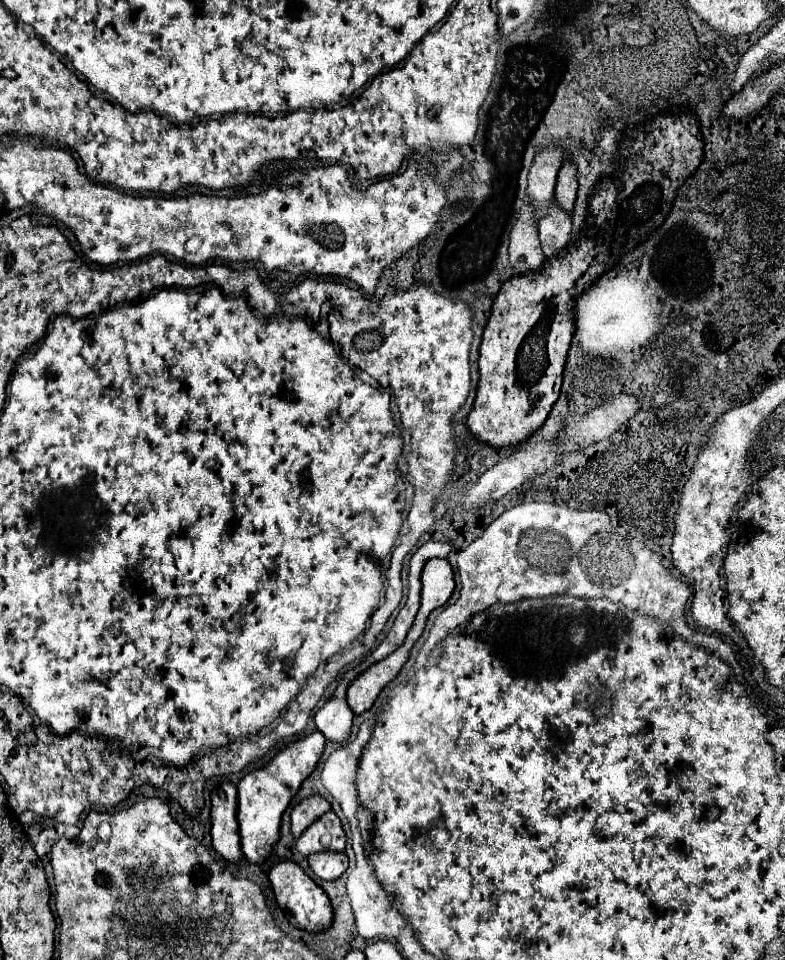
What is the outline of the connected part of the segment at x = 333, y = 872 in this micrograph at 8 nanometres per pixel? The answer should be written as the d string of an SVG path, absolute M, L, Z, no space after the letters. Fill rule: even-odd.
M317 852L311 854L309 866L313 874L321 880L337 880L347 870L347 854L345 852Z

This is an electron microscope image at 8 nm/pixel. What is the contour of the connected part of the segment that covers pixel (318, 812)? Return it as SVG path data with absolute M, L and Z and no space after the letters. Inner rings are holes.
M309 796L303 802L299 802L291 812L291 832L293 832L293 836L299 838L327 810L331 810L331 804L321 796Z

